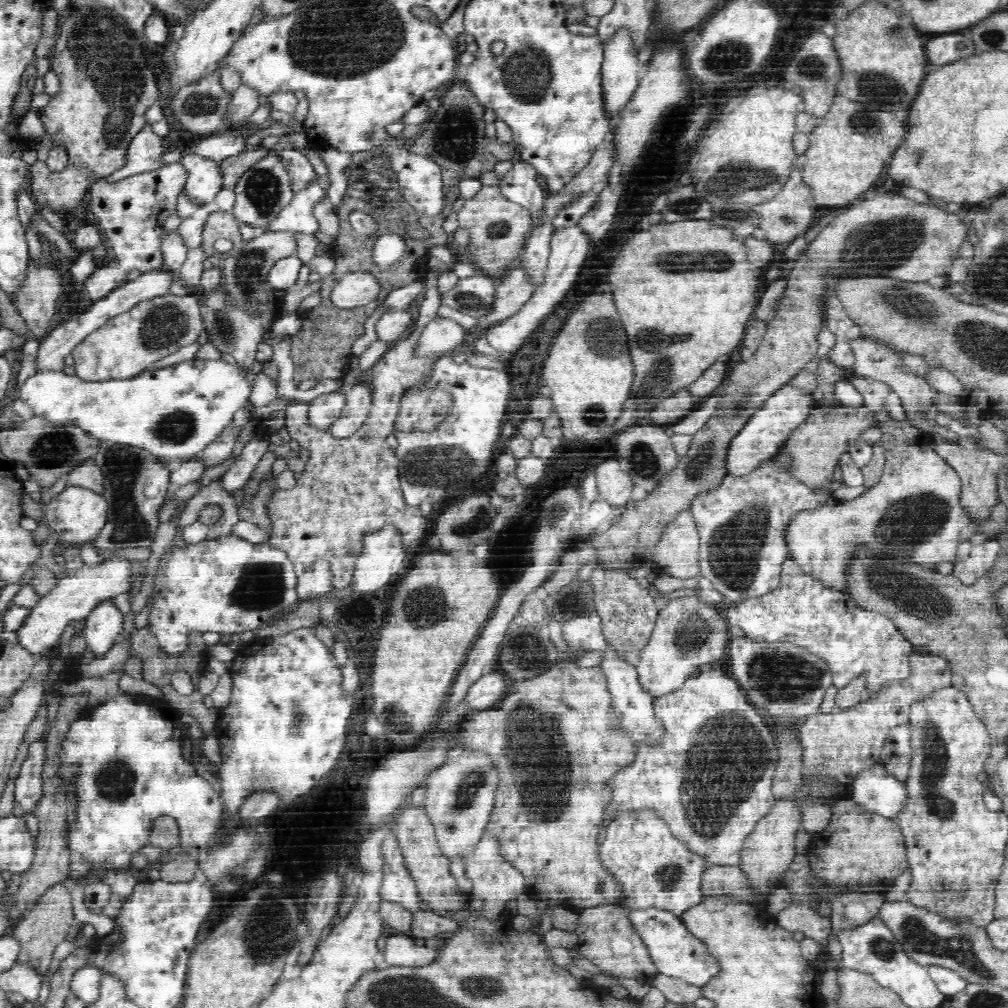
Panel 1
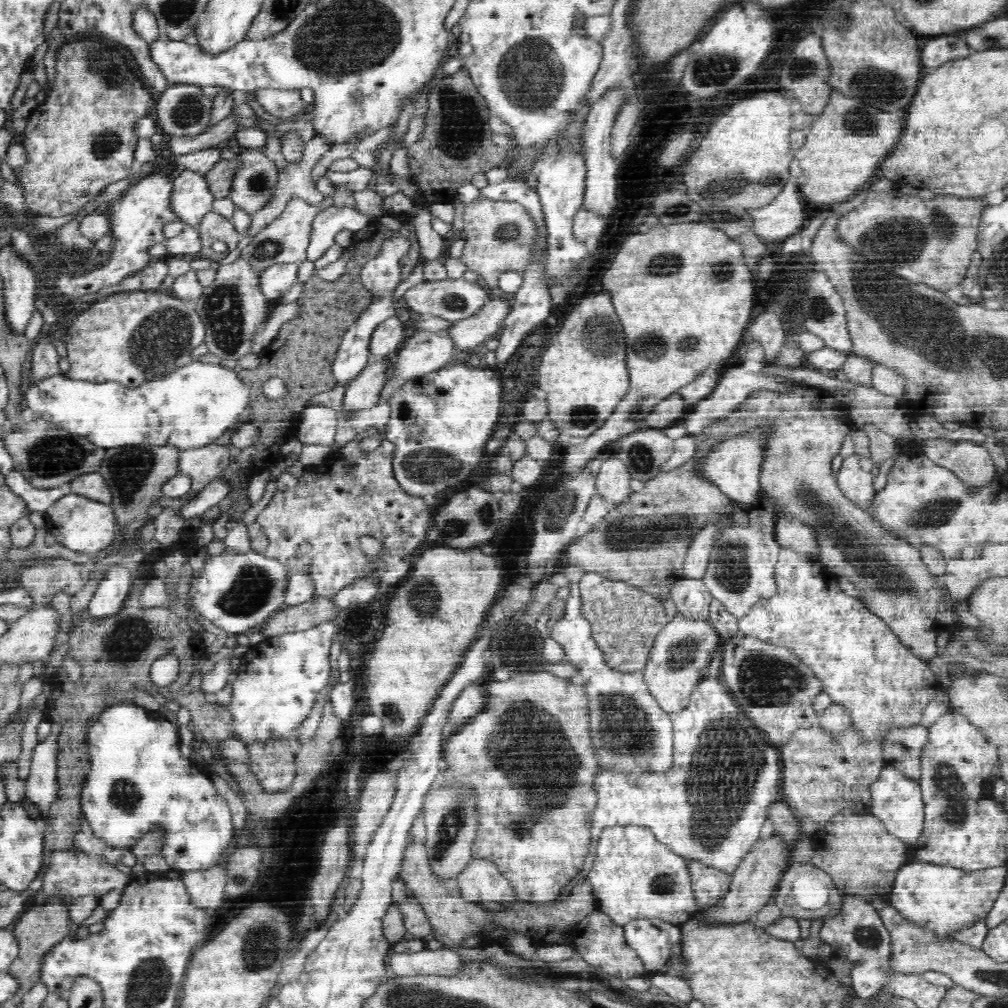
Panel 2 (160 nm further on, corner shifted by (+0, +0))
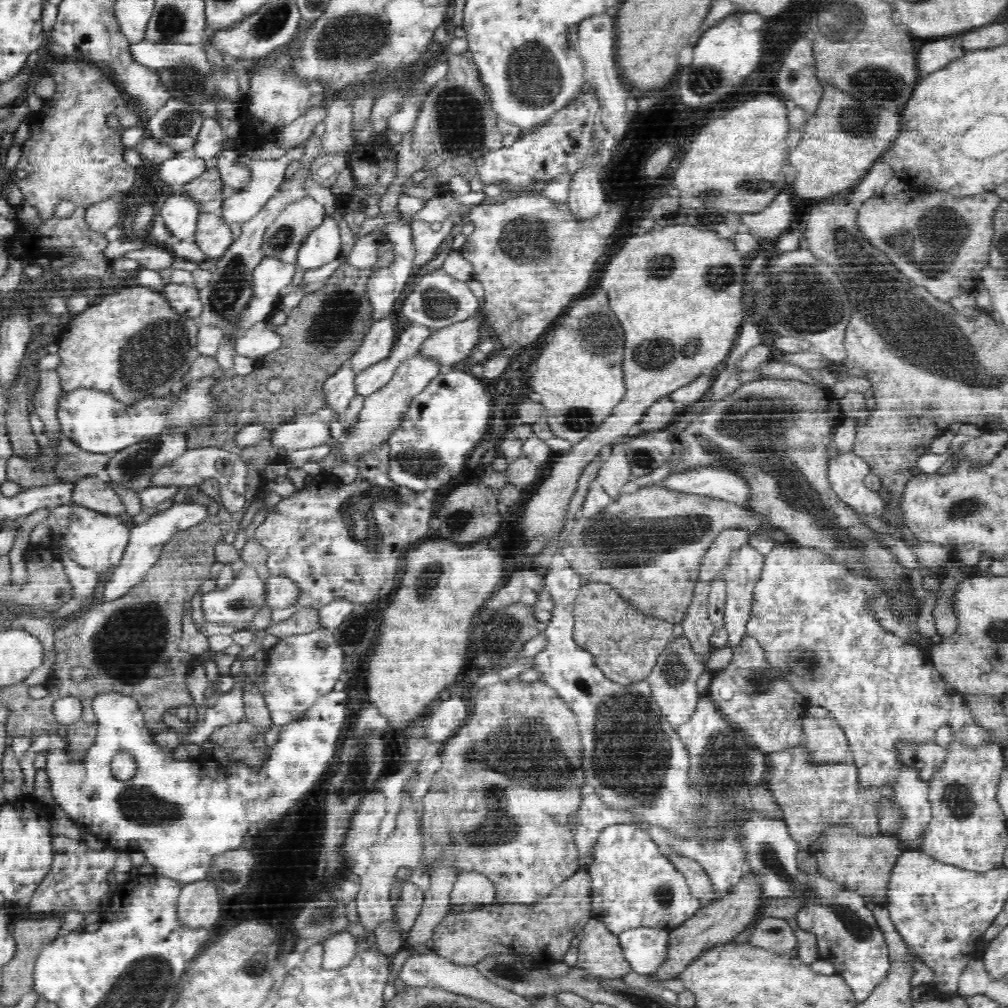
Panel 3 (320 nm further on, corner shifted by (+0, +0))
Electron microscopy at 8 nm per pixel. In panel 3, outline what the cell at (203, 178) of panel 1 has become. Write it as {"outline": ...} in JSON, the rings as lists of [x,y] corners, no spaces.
{"outline":[[[181,190],[174,191],[163,204],[161,217],[168,227],[169,238],[184,240],[188,236],[195,236],[197,220],[201,215],[199,202]]]}

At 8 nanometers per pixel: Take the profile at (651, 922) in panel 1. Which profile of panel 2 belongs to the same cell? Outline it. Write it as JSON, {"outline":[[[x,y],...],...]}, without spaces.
{"outline":[[[636,918],[625,924],[624,936],[627,945],[633,948],[648,974],[666,973],[669,976],[684,978],[684,959],[681,951],[681,927],[658,918]]]}

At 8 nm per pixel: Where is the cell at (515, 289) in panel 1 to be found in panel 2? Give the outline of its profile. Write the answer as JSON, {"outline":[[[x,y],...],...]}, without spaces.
{"outline":[[[489,298],[486,304],[471,317],[461,321],[455,321],[446,331],[447,335],[456,344],[456,352],[465,352],[479,345],[483,345],[485,340],[490,339],[498,324],[506,318],[510,311],[510,306],[506,298]]]}

